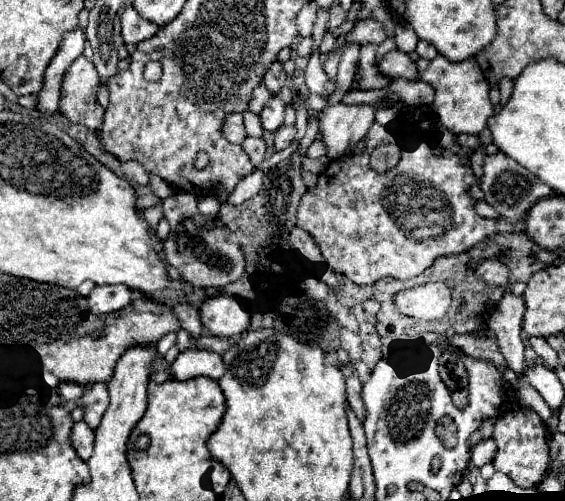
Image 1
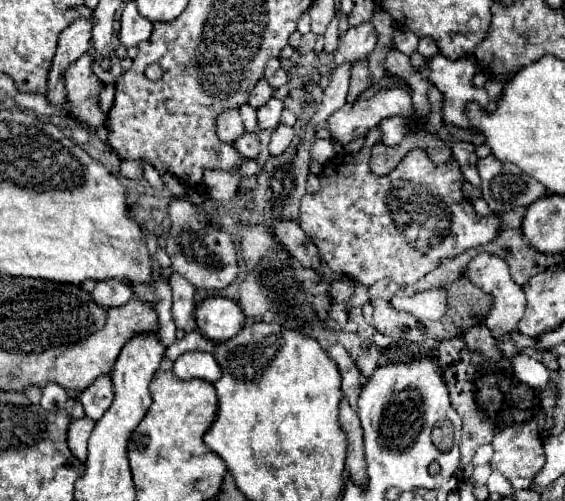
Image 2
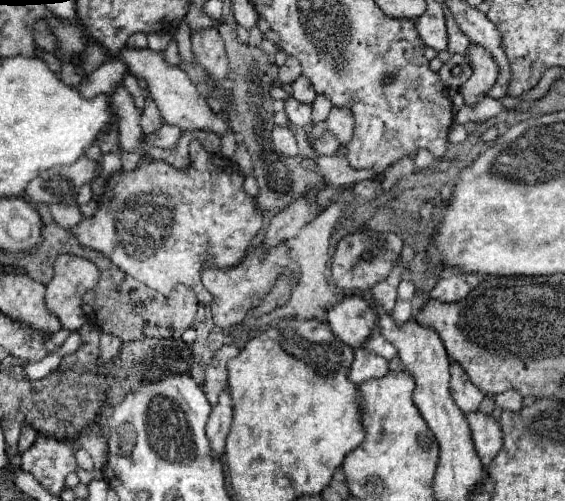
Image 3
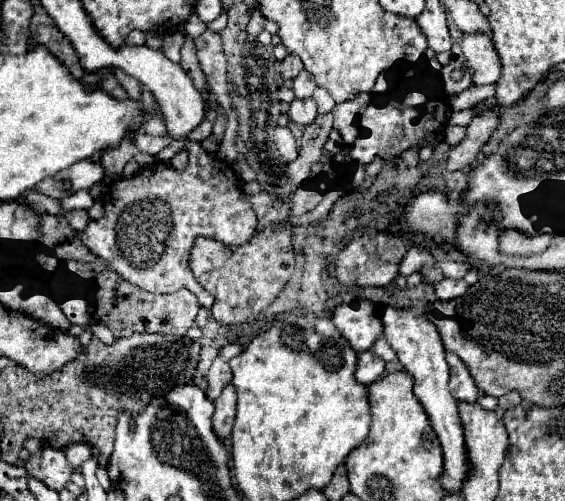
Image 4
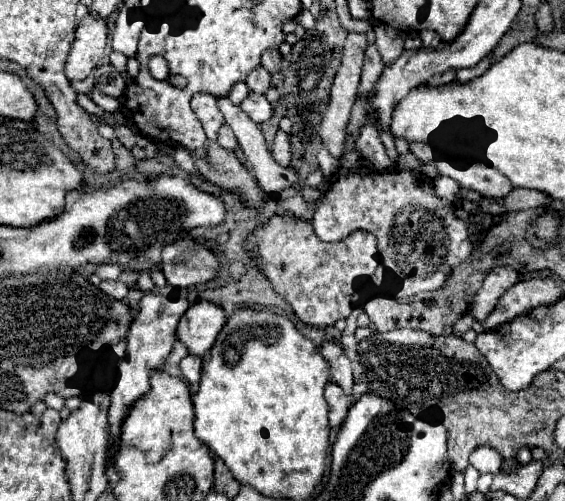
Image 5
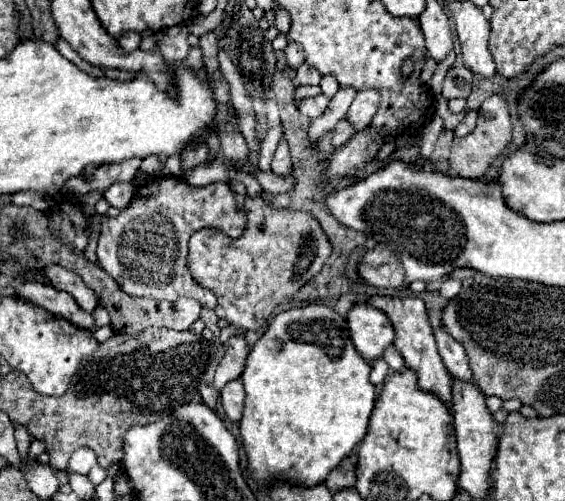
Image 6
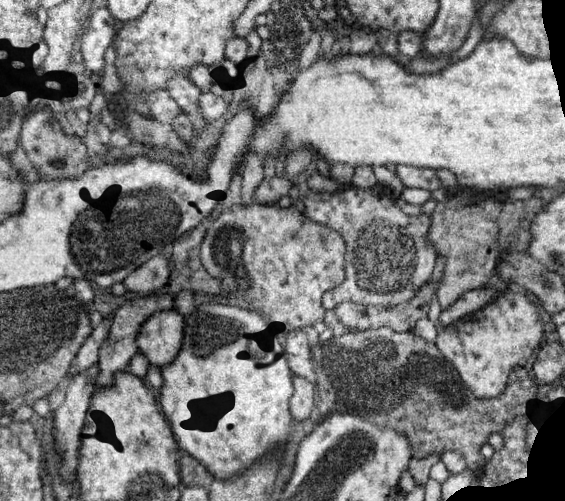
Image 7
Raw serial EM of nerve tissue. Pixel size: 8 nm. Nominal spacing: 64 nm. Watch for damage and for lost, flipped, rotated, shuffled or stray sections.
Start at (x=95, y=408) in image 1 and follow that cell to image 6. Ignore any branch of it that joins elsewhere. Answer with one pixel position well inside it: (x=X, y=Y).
(x=453, y=357)

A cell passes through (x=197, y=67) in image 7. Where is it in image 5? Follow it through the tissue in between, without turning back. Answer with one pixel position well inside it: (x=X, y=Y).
(x=239, y=92)

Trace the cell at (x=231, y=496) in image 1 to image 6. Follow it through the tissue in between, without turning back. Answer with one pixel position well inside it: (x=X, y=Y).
(x=343, y=476)

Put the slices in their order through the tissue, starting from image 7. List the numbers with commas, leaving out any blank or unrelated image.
7, 6, 5, 4, 3, 2, 1

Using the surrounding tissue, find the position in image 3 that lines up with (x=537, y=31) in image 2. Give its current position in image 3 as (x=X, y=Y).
(x=27, y=31)

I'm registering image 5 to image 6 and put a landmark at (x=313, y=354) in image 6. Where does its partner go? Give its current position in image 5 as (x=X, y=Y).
(x=251, y=354)

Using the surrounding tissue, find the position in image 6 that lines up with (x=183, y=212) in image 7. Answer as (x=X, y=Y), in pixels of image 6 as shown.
(x=353, y=209)

